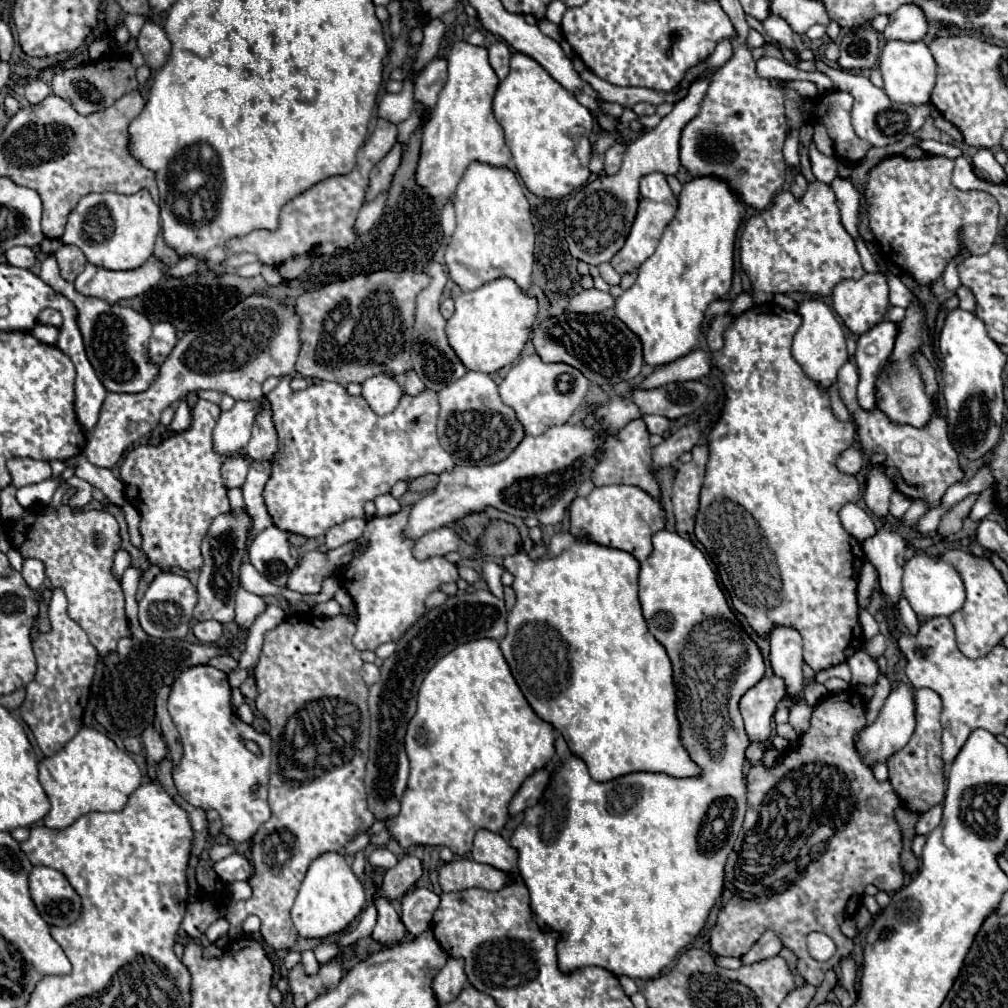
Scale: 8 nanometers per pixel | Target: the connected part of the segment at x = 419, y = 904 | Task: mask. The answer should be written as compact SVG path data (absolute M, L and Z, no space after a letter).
M413 889L403 897L403 923L413 933L419 935L431 927L431 917L439 907L439 895L431 889Z

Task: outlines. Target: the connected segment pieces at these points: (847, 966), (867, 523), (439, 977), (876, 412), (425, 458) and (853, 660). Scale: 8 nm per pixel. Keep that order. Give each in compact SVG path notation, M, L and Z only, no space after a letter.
M845 959L841 963L841 985L849 991L851 999L857 999L857 989L855 989L855 963L853 959Z
M857 503L843 505L839 511L839 519L841 519L841 525L845 527L845 531L851 537L855 537L857 541L865 541L867 537L873 537L877 533L871 515L867 511L863 511Z
M451 957L447 965L433 979L433 991L439 1005L453 1001L459 995L459 991L465 987L465 983L467 983L467 975L463 973L463 959Z
M915 353L913 361L915 361L915 365L921 373L921 381L925 383L925 393L933 401L931 421L927 421L927 425L923 425L923 427L893 423L879 407L873 407L871 411L865 411L857 401L859 371L857 371L857 365L853 365L853 363L845 363L841 367L839 377L837 377L837 387L839 387L841 401L847 405L849 413L853 415L857 435L859 435L859 441L861 441L861 449L863 449L863 455L867 459L867 467L871 467L871 461L869 461L871 455L883 453L885 461L881 463L881 467L883 467L885 475L891 479L891 483L895 485L895 489L899 493L903 493L905 497L927 501L927 507L935 509L935 507L941 505L941 499L943 499L947 487L963 481L965 475L963 475L963 469L959 467L959 457L957 457L957 453L951 447L949 437L947 437L947 419L943 415L939 415L939 411L937 411L939 385L937 385L935 369L931 367L931 363L927 361L927 357L923 353Z
M291 375L279 377L279 385L267 395L273 409L273 423L279 435L279 451L273 457L273 473L265 485L265 503L273 523L303 537L321 537L333 525L353 517L363 517L363 503L381 493L389 493L401 479L415 479L425 473L443 473L455 467L451 455L439 445L435 423L439 413L437 393L425 389L411 397L403 395L399 407L379 417L363 397L347 395L345 387L331 381L309 385L303 391L291 391Z
M863 651L853 653L847 659L847 665L851 669L851 687L859 687L859 685L873 685L877 681L879 675L879 667L877 663L865 655Z

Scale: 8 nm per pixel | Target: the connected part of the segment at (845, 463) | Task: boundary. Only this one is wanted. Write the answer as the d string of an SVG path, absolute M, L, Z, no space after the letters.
M849 447L845 449L839 459L837 459L837 469L841 473L847 473L847 475L859 475L859 471L863 469L863 455L861 451Z

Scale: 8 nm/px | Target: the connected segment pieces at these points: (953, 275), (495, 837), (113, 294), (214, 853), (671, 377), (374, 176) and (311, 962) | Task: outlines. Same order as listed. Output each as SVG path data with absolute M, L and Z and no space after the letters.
M963 253L961 257L957 257L957 259L953 259L949 265L947 265L947 269L945 269L945 273L943 273L943 283L945 283L945 287L949 289L949 291L957 291L959 287L961 287L961 281L959 281L959 275L957 275L957 263L961 261L961 259L965 259L969 253Z
M479 829L479 833L475 835L471 855L475 861L493 865L501 871L515 871L517 857L519 857L517 849L511 847L509 841L505 841L499 833L487 829Z
M151 255L147 265L129 271L111 271L89 263L75 279L75 289L83 295L97 297L107 303L117 303L121 299L137 297L139 293L163 283L165 279L169 279L165 263Z
M215 843L215 845L209 849L211 861L219 861L219 859L231 855L231 853L233 853L233 847L231 847L231 845L221 845L221 843Z
M691 351L689 355L657 367L653 375L649 375L639 387L641 389L653 389L653 387L661 387L673 381L691 381L691 379L699 379L703 375L709 373L709 357L703 351Z
M395 143L393 149L371 171L371 185L367 189L367 203L373 201L381 191L389 189L399 163L401 163L401 143Z
M303 951L303 969L307 975L315 975L319 971L319 963L313 951Z

